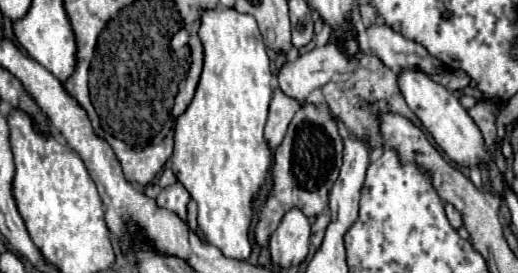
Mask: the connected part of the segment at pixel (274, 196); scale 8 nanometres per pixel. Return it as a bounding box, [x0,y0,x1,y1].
[255,104,343,246]

